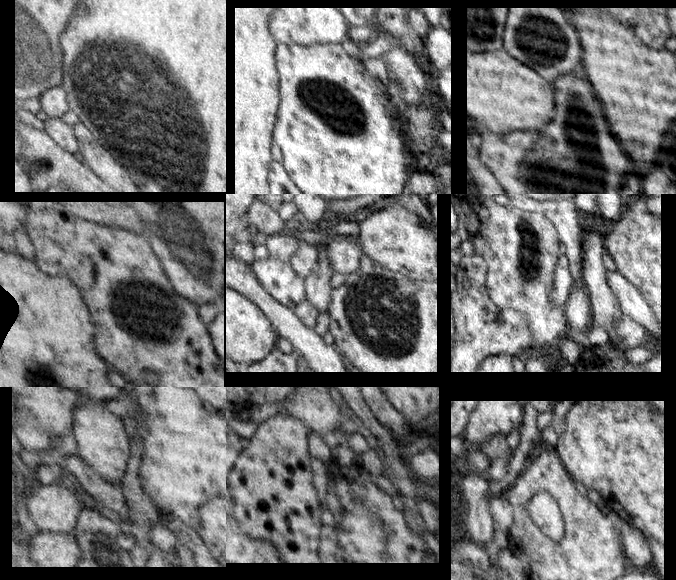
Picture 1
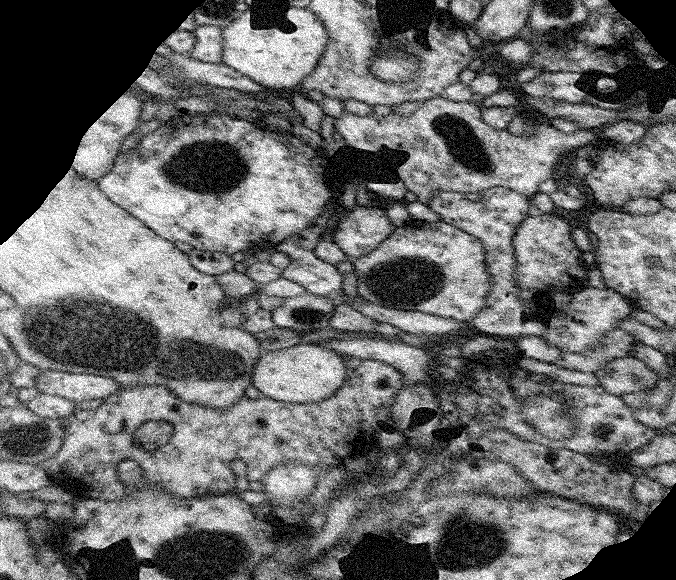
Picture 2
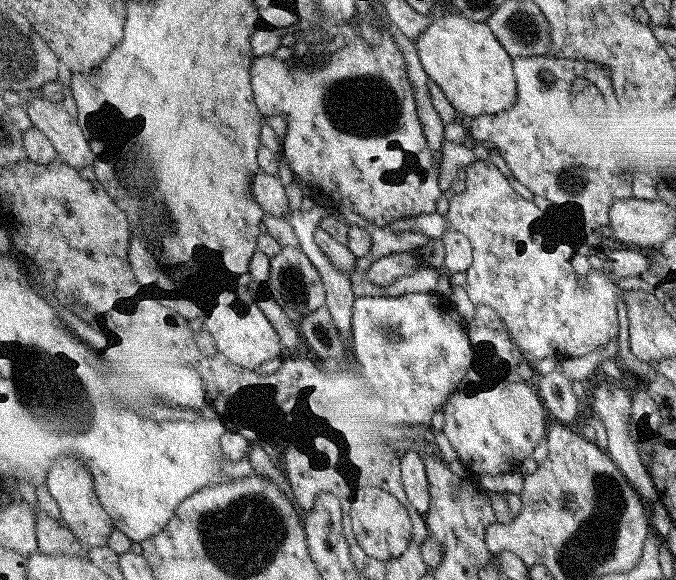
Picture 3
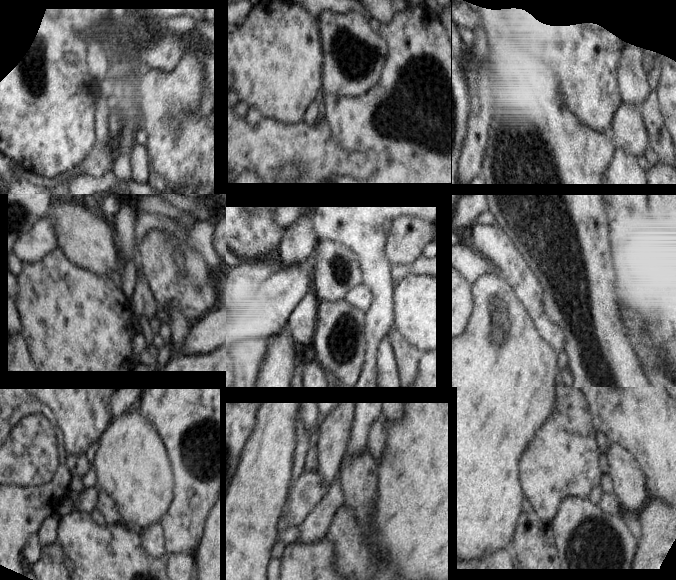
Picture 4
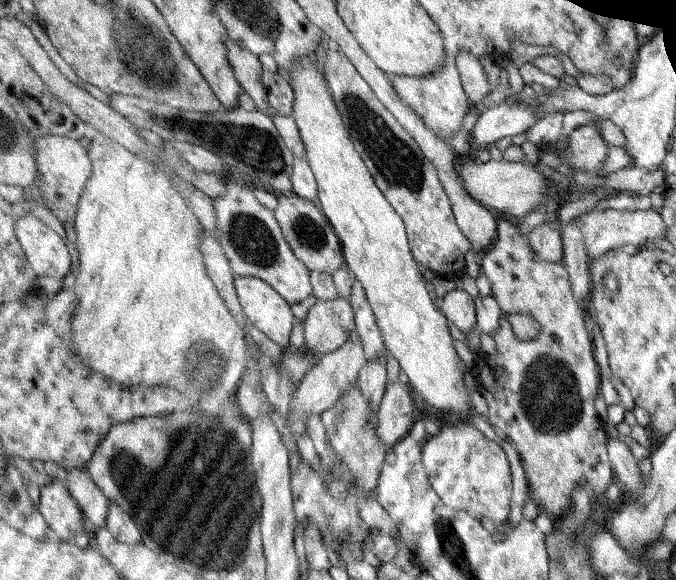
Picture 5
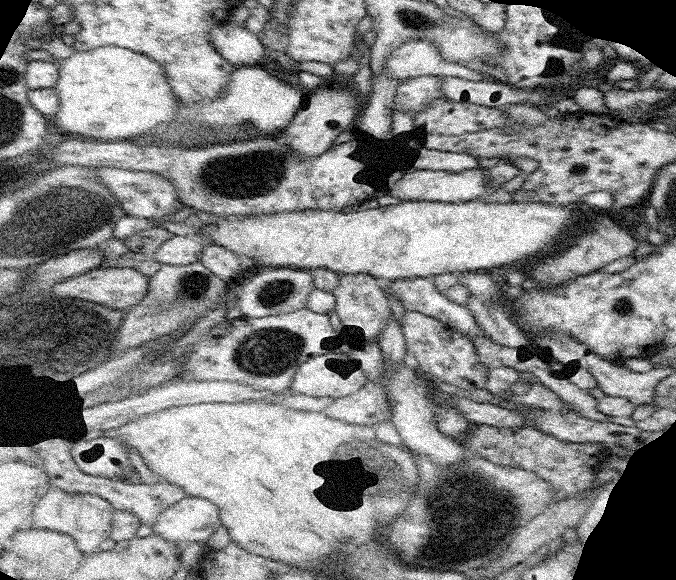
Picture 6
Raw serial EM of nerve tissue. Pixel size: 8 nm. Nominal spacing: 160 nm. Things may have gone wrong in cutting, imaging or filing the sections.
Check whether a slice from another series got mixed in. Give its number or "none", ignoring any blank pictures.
none

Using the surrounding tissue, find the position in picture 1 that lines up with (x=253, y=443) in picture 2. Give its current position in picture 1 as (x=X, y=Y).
(x=161, y=355)

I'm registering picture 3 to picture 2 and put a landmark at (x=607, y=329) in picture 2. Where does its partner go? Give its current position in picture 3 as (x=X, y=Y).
(x=477, y=515)

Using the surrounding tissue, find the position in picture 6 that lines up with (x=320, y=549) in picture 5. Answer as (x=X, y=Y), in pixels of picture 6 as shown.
(x=562, y=423)

